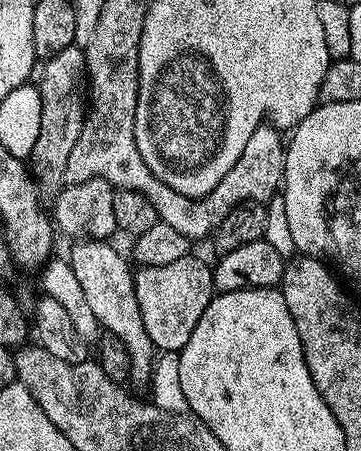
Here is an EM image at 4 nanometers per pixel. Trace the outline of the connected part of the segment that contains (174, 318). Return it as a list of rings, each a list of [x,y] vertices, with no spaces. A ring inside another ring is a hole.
[[[196,255],[175,259],[175,263],[167,263],[164,267],[142,265],[134,272],[133,283],[135,299],[139,301],[139,315],[143,315],[143,327],[147,327],[147,335],[151,335],[154,350],[161,353],[175,353],[183,348],[187,339],[191,339],[191,331],[195,331],[195,323],[199,323],[203,311],[207,311],[207,303],[215,295],[210,262]]]

